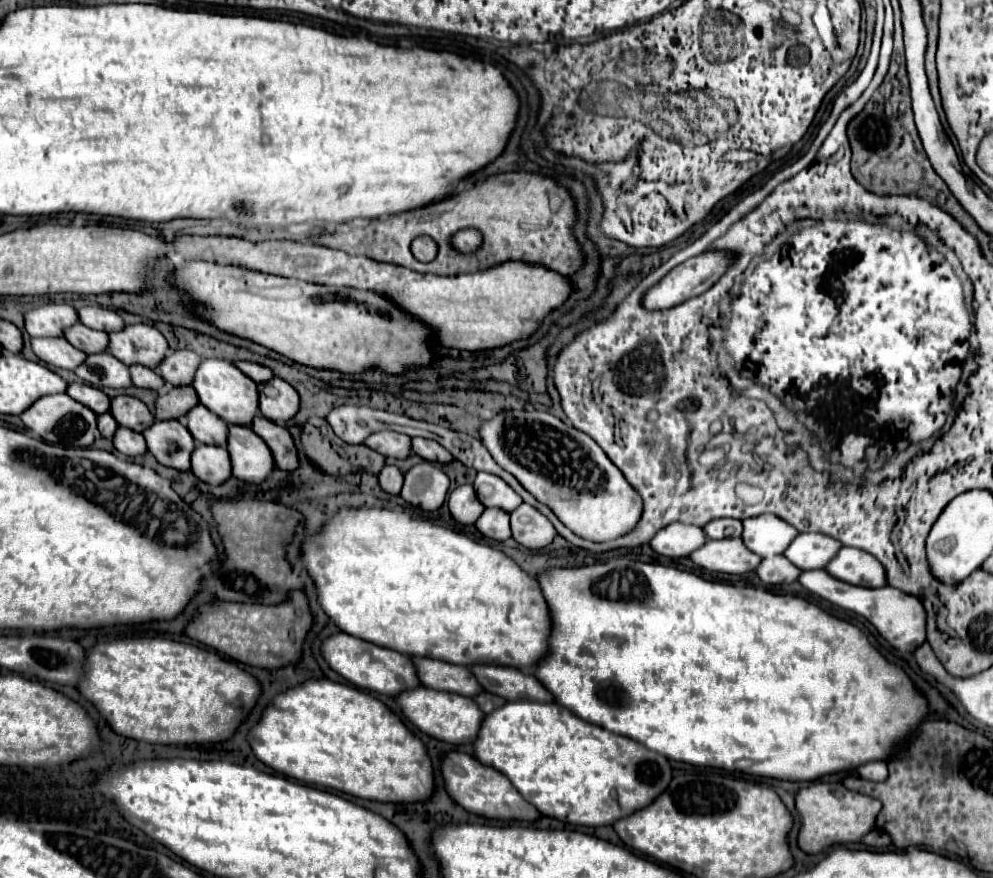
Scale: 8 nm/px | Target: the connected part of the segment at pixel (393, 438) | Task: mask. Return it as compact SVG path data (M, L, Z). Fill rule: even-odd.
M397 432L371 434L365 440L365 446L373 448L375 452L379 452L383 456L391 456L391 458L397 458L397 460L405 460L413 454L411 438L405 436L405 434L397 434Z

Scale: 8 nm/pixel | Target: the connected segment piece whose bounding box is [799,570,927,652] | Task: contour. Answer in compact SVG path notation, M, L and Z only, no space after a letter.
M805 570L799 576L799 582L813 594L845 608L853 610L861 616L865 616L877 630L879 634L897 650L913 652L925 642L925 612L923 604L915 596L907 596L905 592L899 592L897 588L883 586L883 588L863 588L863 586L853 586L853 584L843 584L841 580L835 580L833 576L827 576L823 570Z

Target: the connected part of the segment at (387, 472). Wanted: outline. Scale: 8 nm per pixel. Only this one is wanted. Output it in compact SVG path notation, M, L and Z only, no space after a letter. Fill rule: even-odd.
M385 466L379 474L379 486L387 492L397 496L403 486L403 474L397 470L397 466Z

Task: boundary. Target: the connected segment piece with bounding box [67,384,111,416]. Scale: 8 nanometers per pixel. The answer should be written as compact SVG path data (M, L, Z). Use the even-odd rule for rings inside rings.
M69 384L67 394L73 400L79 400L81 404L87 404L87 408L91 408L97 416L103 412L109 412L111 400L107 394L103 394L99 388L93 388L89 384Z

